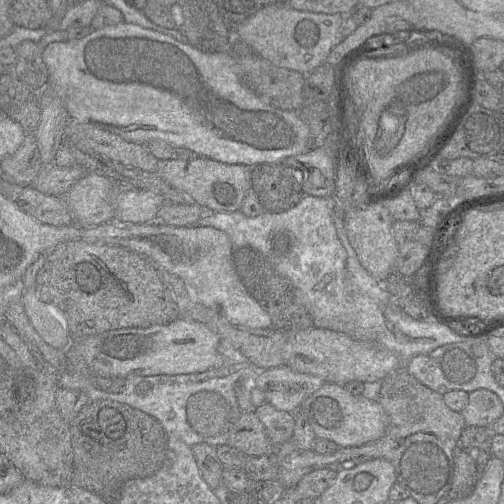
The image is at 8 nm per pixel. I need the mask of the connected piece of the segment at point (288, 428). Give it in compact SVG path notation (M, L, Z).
M268 402L254 409L254 413L264 425L273 449L293 439L295 427L293 413L279 410Z

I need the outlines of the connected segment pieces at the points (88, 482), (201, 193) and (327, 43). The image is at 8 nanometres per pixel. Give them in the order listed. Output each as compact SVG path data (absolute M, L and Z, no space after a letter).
M113 400L89 401L69 423L73 450L71 484L84 488L108 503L118 501L118 489L128 480L148 477L157 472L166 458L168 434L151 415Z
M204 156L158 160L156 173L171 187L187 193L197 204L208 207L214 212L240 210L245 196L251 190L251 173L248 166L225 164Z
M269 5L234 27L234 35L245 42L257 55L273 65L293 71L310 73L326 60L343 39L345 15L299 11L291 7Z

